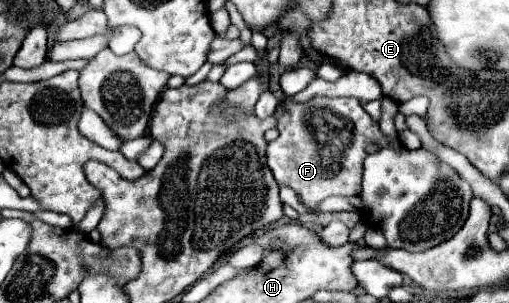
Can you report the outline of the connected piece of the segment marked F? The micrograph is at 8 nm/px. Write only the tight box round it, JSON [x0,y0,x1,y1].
[267,98,391,210]

